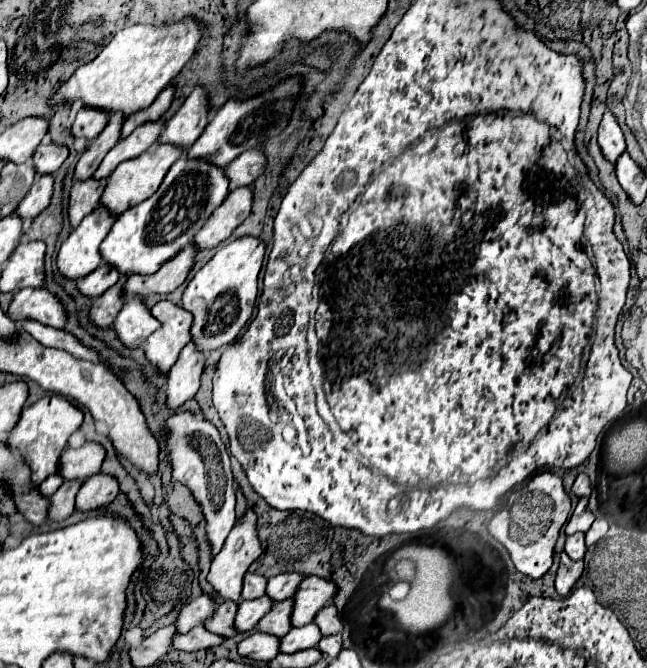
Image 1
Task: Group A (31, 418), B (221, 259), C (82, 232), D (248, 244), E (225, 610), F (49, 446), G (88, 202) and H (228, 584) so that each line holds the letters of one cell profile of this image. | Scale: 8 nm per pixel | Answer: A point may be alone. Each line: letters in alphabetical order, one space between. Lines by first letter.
A F
B D
C
E
G
H

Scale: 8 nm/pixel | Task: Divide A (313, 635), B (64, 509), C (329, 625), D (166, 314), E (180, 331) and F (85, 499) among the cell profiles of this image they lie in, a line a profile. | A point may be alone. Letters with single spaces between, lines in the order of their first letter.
A
B
C
D E
F

